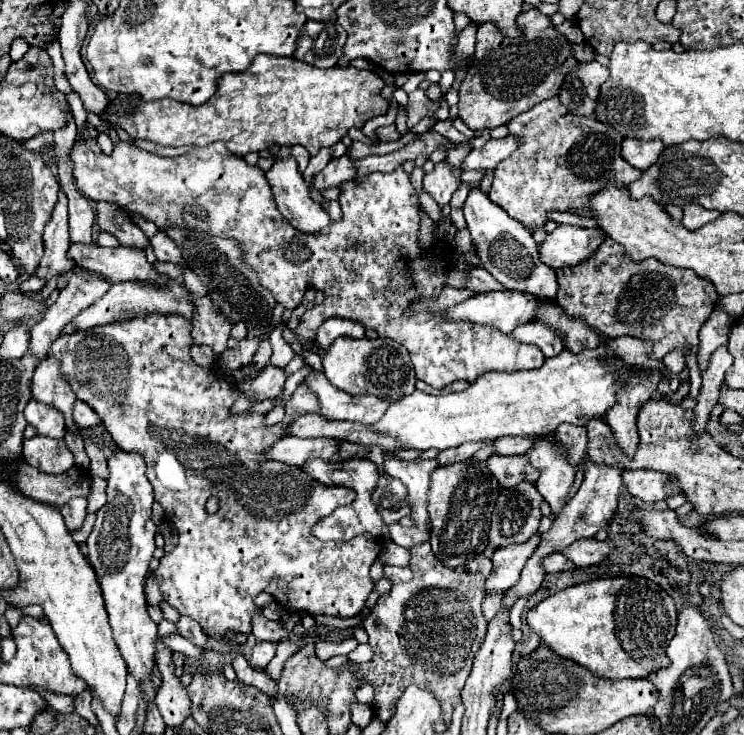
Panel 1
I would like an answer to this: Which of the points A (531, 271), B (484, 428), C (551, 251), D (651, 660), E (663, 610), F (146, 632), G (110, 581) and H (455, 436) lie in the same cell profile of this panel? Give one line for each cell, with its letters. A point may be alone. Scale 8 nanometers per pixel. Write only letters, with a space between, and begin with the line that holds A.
A
B H
C
D E
F G

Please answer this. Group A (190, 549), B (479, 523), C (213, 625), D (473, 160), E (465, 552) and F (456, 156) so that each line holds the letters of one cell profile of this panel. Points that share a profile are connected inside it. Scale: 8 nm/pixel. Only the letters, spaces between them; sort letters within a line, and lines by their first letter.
A C
B E
D
F

